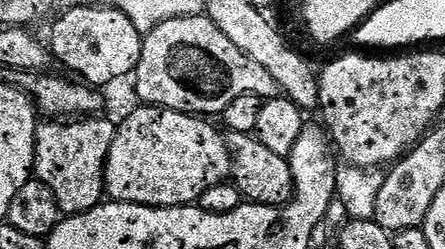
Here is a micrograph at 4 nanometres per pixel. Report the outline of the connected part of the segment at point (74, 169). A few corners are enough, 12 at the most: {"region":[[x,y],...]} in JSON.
{"region":[[117,123],[37,125],[34,174],[61,215],[105,201]]}

